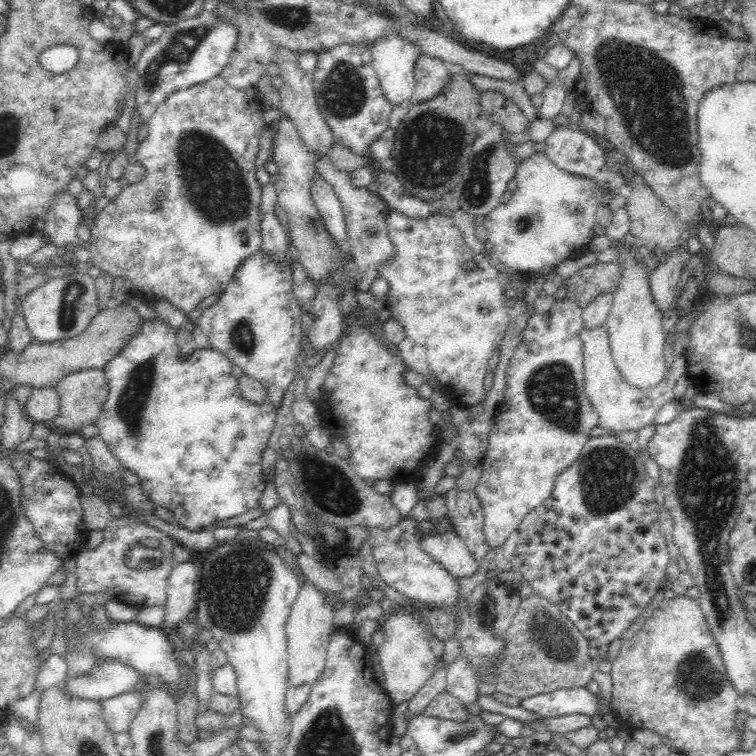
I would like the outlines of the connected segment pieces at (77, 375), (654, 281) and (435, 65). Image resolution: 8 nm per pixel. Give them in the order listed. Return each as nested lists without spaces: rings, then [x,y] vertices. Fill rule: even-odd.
[[[84,369],[67,374],[60,382],[55,384],[60,395],[60,408],[58,414],[47,424],[54,430],[63,431],[64,434],[79,432],[86,424],[94,424],[104,410],[104,403],[108,398],[108,383],[102,369]]]
[[[682,246],[649,273],[650,291],[652,291],[652,297],[654,297],[656,305],[660,307],[660,311],[664,312],[674,306],[676,302],[674,298],[678,296],[675,286],[691,256],[692,253],[688,251],[688,247]]]
[[[420,54],[415,66],[415,91],[412,104],[422,103],[439,96],[451,82],[451,66],[441,58]]]

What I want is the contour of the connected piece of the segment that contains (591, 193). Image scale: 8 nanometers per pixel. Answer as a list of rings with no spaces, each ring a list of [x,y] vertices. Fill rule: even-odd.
[[[544,152],[534,154],[520,163],[514,178],[517,187],[510,200],[506,204],[500,203],[500,206],[484,215],[482,225],[487,231],[486,242],[494,258],[508,268],[531,276],[547,265],[555,268],[564,260],[585,252],[587,244],[592,240],[590,231],[596,226],[596,214],[603,194],[601,188],[589,178],[562,170]]]

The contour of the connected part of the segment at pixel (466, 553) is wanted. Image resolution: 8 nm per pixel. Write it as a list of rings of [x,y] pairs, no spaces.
[[[454,530],[420,538],[422,549],[456,578],[472,577],[480,568],[471,551]]]

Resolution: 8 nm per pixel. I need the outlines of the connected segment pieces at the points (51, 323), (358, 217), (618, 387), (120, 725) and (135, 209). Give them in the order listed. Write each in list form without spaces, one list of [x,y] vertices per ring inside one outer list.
[[[77,270],[71,276],[53,278],[34,288],[21,300],[21,307],[32,340],[40,343],[56,342],[82,334],[101,311],[95,278]]]
[[[328,155],[316,160],[315,167],[320,177],[332,185],[336,196],[340,199],[349,251],[359,276],[356,287],[360,292],[366,292],[372,286],[372,282],[380,277],[378,268],[382,264],[392,262],[396,256],[396,247],[388,237],[387,214],[390,210],[388,204],[376,192],[370,192],[366,187],[356,187],[352,184],[349,172],[333,165]]]
[[[606,323],[592,328],[583,327],[580,333],[583,342],[584,356],[584,391],[588,393],[596,414],[598,425],[610,429],[612,434],[624,431],[638,431],[648,424],[652,424],[654,416],[666,402],[676,398],[672,393],[674,380],[663,380],[649,389],[634,387],[622,377],[614,363],[609,343]]]
[[[134,691],[102,701],[102,717],[109,730],[115,734],[127,732],[132,719],[140,712],[142,702],[142,695]]]
[[[221,75],[204,82],[202,85],[196,85],[195,87],[169,94],[150,118],[148,135],[145,140],[140,142],[134,157],[136,159],[134,162],[144,166],[146,176],[140,182],[125,186],[120,194],[111,199],[106,208],[98,214],[93,226],[90,227],[91,238],[86,244],[86,248],[90,251],[90,263],[101,268],[103,272],[108,272],[114,278],[128,279],[135,293],[153,294],[155,298],[169,300],[178,310],[182,310],[185,315],[190,314],[194,308],[198,308],[204,298],[208,298],[211,294],[219,295],[228,286],[232,276],[236,274],[238,266],[244,262],[244,258],[250,258],[252,254],[256,254],[262,244],[262,233],[260,231],[263,216],[261,215],[260,204],[263,188],[258,183],[256,169],[254,168],[261,134],[267,127],[262,118],[262,108],[261,100],[248,98],[244,91],[230,87]]]

